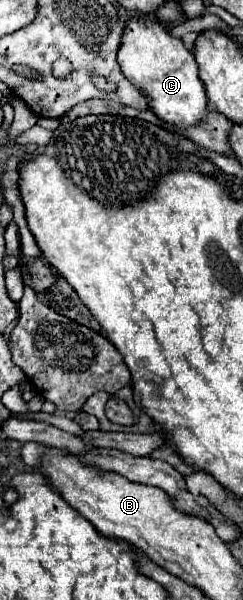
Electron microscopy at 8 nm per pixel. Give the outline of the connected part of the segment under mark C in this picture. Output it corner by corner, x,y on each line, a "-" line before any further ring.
130,21
122,35
118,49
118,63
124,77
140,89
154,115
178,131
200,125
206,121
208,99
204,83
198,75
198,63
194,55
184,47
180,39
168,35
166,27
158,21

